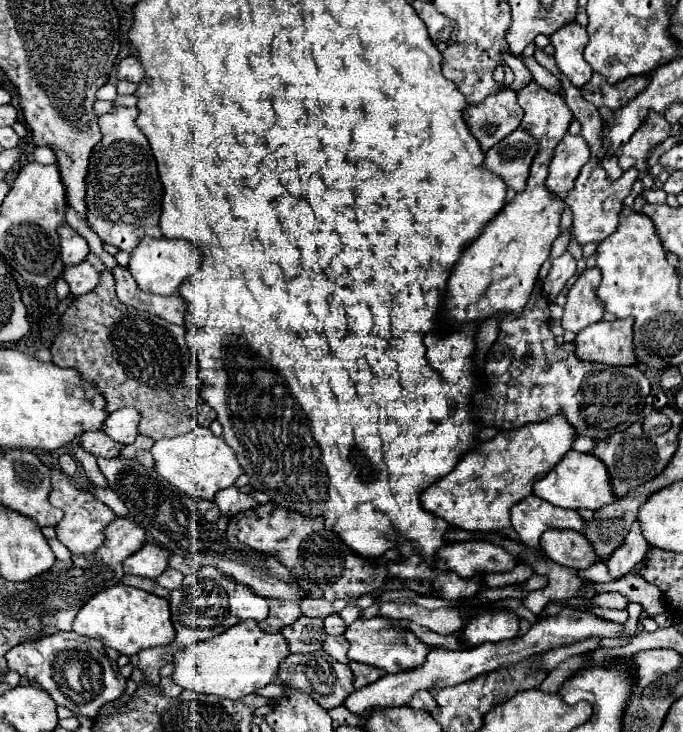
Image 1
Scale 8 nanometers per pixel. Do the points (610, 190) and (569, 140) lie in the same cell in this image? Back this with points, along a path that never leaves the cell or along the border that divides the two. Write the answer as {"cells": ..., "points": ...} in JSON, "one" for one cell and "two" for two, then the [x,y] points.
{"cells":"two","points":[[563,200],[566,200],[568,193],[574,188],[582,167],[591,157]]}

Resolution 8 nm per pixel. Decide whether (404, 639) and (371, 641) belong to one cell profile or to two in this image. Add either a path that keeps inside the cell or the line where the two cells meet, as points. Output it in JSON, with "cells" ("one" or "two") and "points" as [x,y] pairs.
{"cells":"one","points":[[387,639]]}

